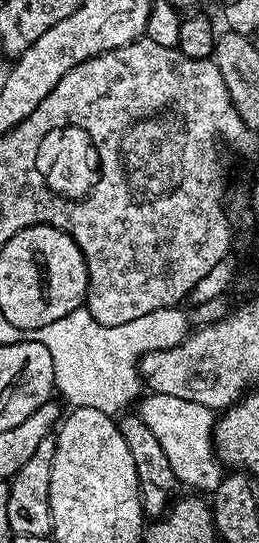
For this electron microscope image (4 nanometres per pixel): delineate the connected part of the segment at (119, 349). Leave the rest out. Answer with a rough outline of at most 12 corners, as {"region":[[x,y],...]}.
{"region":[[177,306],[104,326],[84,308],[33,330],[73,408],[143,394],[139,359],[191,333]]}

